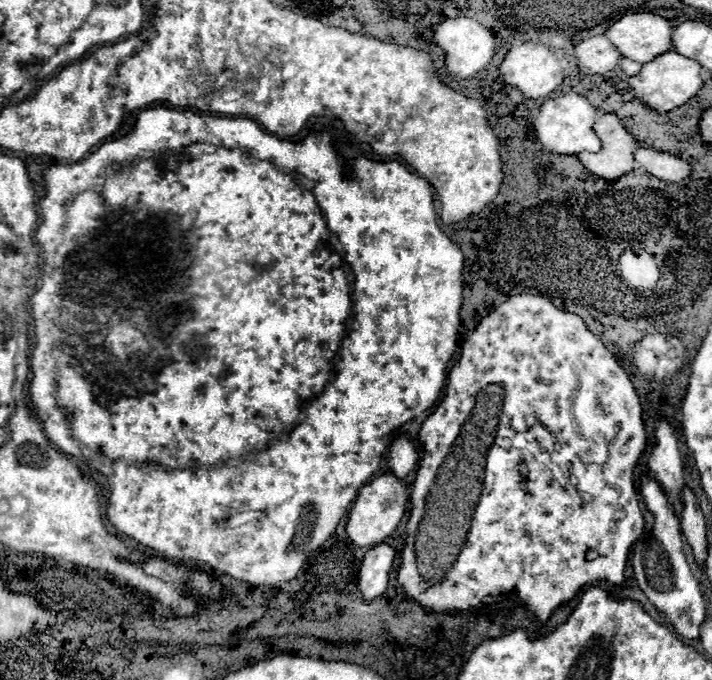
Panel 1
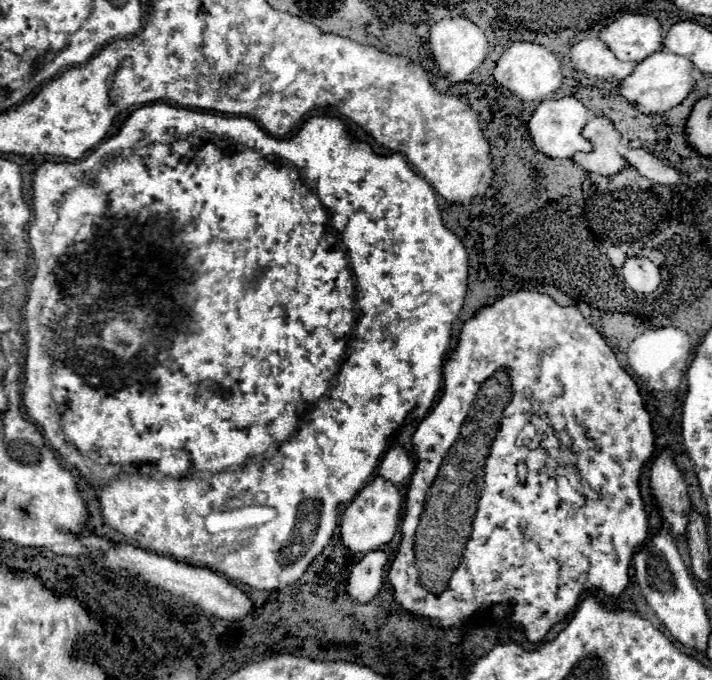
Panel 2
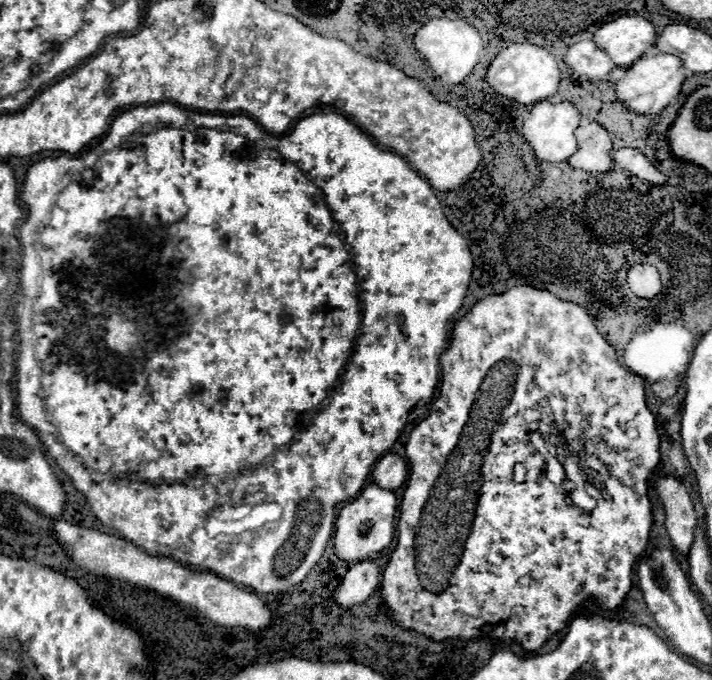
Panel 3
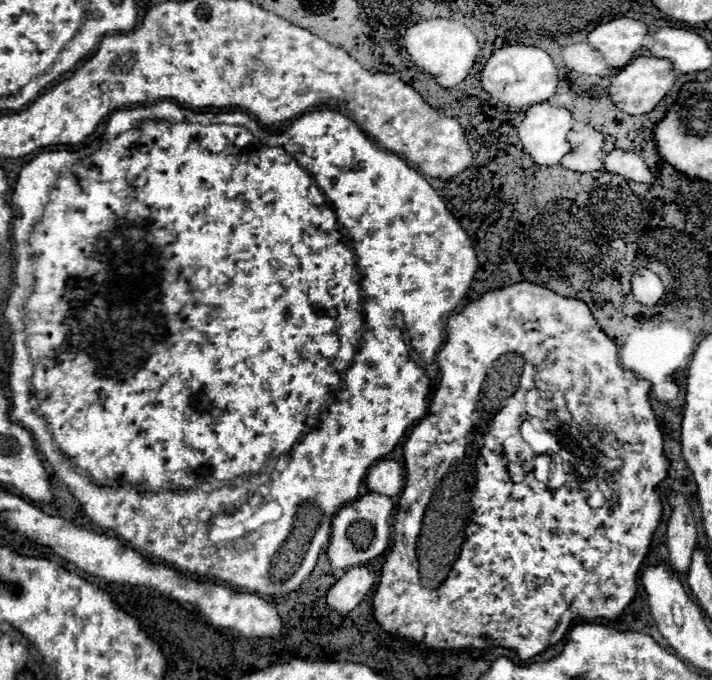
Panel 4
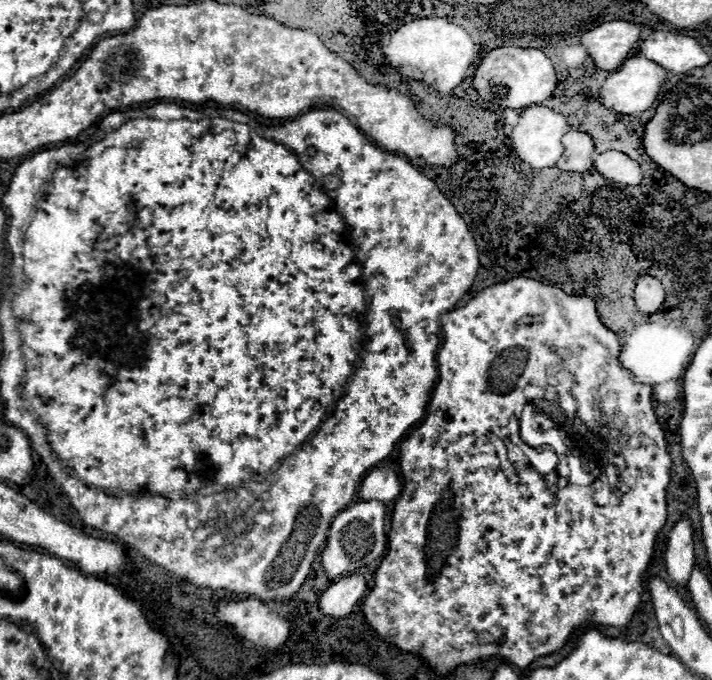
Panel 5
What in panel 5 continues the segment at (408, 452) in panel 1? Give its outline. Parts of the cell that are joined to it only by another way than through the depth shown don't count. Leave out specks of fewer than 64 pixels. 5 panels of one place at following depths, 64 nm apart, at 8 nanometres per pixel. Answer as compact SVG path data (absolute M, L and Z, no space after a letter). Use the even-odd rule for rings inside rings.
M376 468L368 472L358 488L356 500L368 502L368 500L380 500L380 502L392 502L398 498L402 490L400 478L390 468Z

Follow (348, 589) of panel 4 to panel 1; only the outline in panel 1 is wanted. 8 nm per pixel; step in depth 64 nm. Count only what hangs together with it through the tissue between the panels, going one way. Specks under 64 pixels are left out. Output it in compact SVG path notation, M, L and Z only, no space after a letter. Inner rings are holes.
M378 544L366 552L356 582L364 602L374 600L386 590L392 562L394 562L394 548L388 544Z

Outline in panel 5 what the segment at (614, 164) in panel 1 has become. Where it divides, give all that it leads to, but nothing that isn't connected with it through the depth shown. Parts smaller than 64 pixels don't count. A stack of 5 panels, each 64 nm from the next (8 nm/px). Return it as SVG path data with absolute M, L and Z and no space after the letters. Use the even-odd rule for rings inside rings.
M570 130L568 134L564 134L562 142L564 142L564 154L562 158L558 158L556 168L564 172L586 172L592 168L594 142L588 134Z

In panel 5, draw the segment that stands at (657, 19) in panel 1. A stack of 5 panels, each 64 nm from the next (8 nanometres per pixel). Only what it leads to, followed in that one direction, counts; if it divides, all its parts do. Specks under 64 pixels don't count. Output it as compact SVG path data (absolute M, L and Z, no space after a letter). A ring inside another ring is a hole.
M614 20L588 30L580 38L580 44L586 48L594 66L612 72L630 56L638 40L640 28L636 24Z

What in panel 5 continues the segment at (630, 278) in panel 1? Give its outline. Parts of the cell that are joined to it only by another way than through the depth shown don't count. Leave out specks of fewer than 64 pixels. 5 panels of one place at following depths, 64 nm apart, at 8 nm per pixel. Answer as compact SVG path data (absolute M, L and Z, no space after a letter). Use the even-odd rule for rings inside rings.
M652 276L638 278L636 290L634 290L634 302L640 312L656 314L658 308L664 304L664 298L666 298L666 294L664 294L660 280L656 280Z

